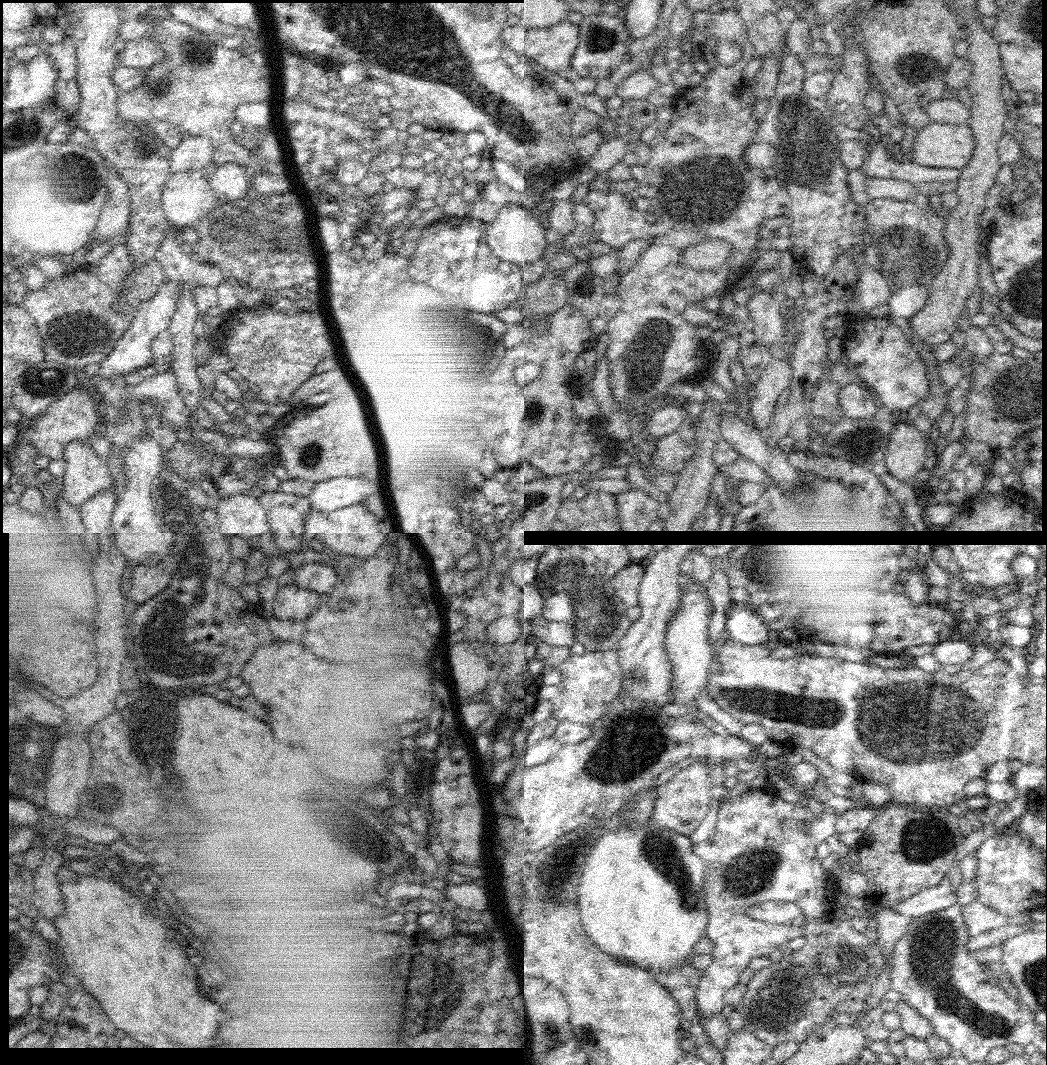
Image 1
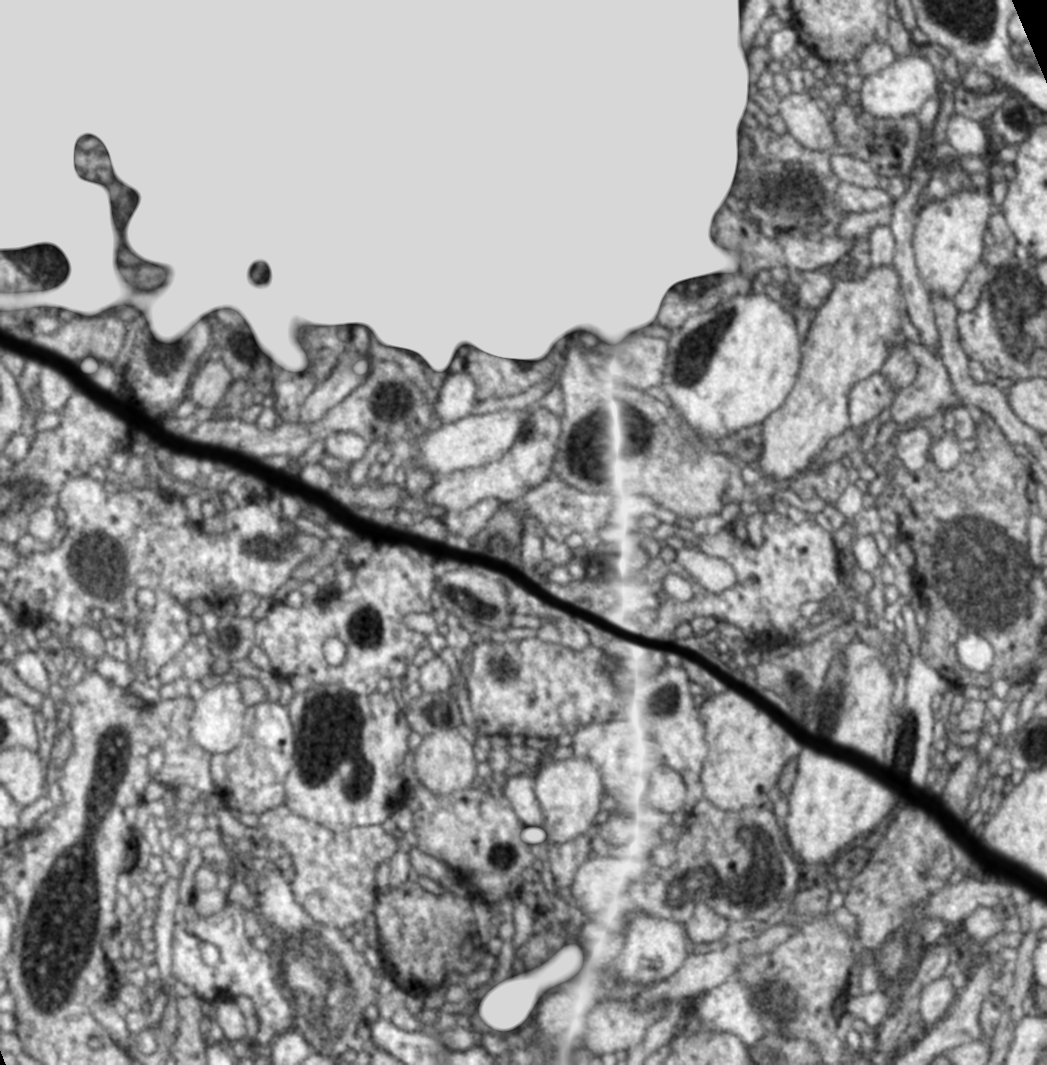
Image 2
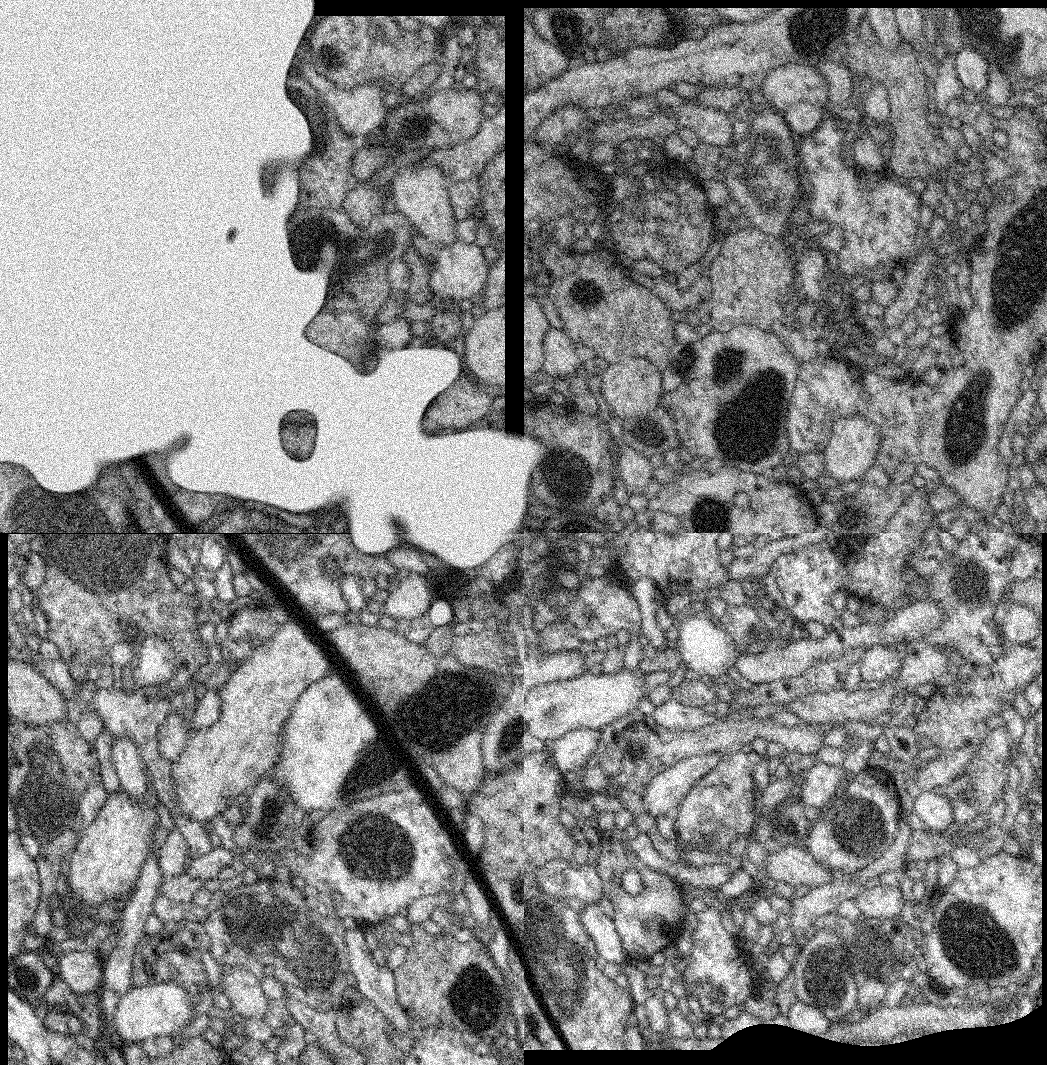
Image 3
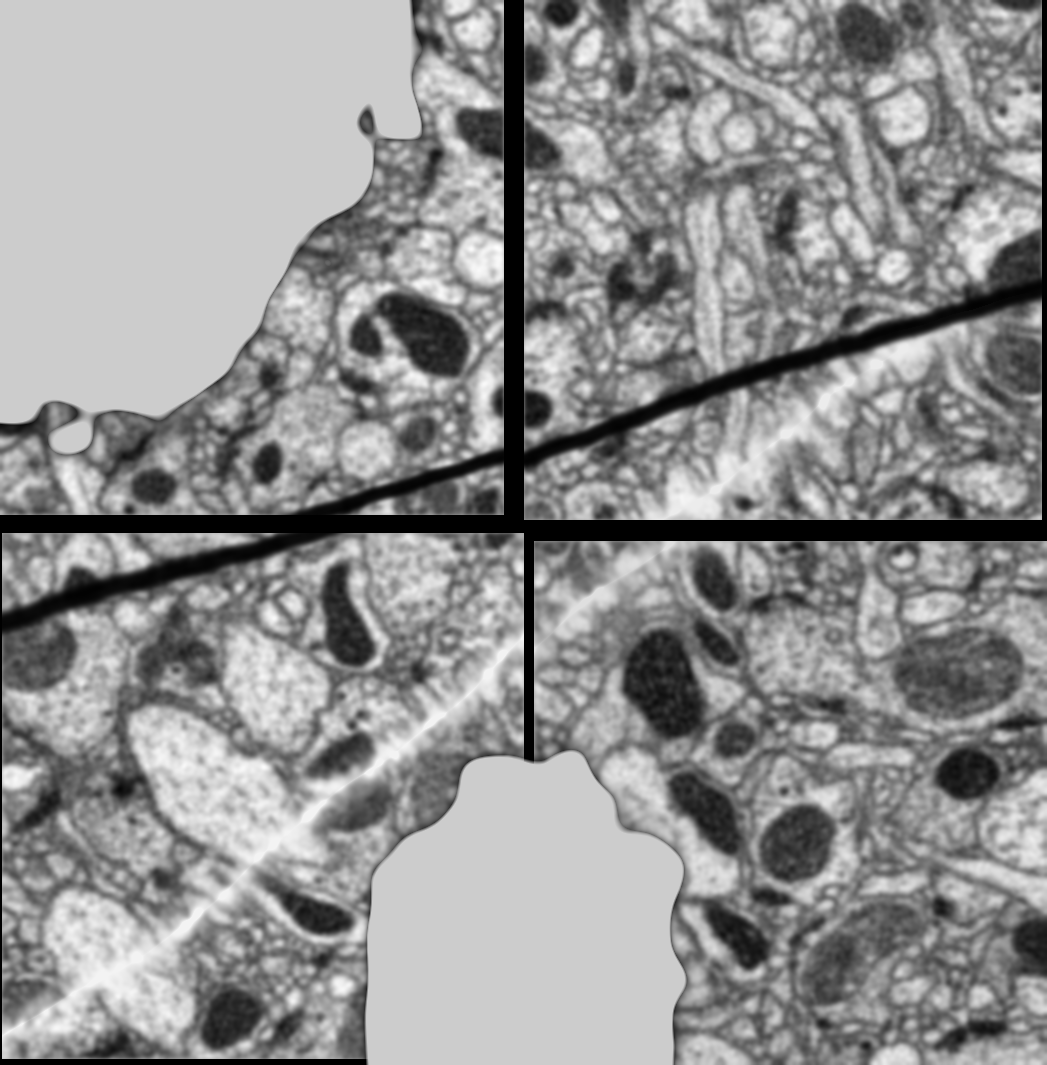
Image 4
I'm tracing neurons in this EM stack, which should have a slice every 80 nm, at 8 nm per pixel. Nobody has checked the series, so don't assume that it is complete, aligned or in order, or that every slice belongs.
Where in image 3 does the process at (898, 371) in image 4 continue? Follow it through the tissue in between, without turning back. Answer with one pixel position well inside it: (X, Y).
(788, 864)

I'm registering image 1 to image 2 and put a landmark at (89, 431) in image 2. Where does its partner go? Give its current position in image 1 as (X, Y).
(827, 225)

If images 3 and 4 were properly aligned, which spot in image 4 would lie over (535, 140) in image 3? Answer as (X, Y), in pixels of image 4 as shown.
(108, 488)

